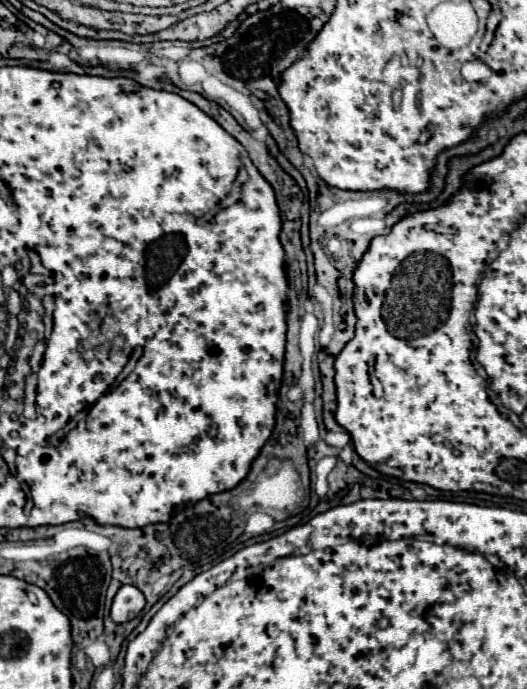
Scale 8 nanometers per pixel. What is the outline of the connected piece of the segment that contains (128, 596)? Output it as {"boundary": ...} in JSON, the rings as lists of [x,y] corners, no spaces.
{"boundary":[[[121,586],[111,604],[111,618],[117,624],[133,620],[145,608],[145,596],[135,586]]]}

